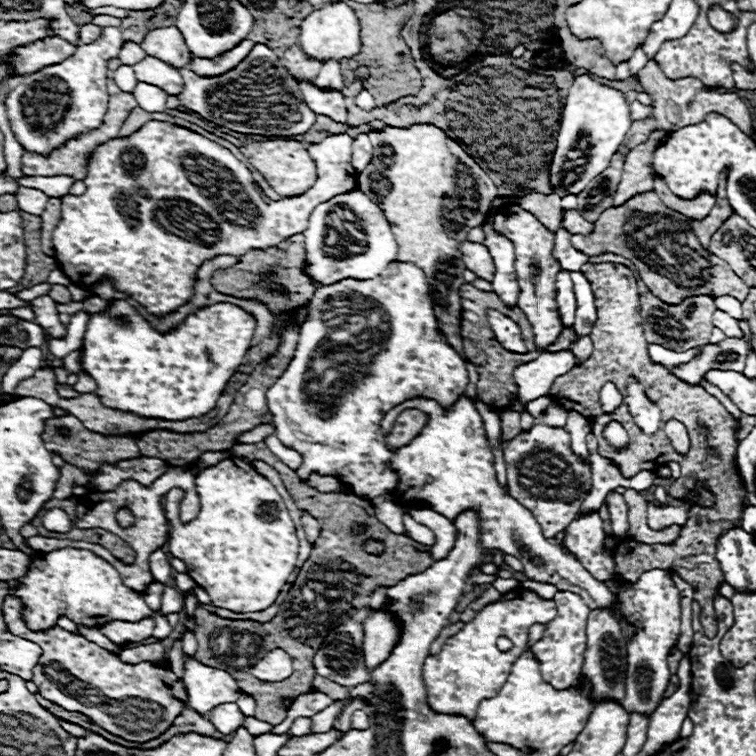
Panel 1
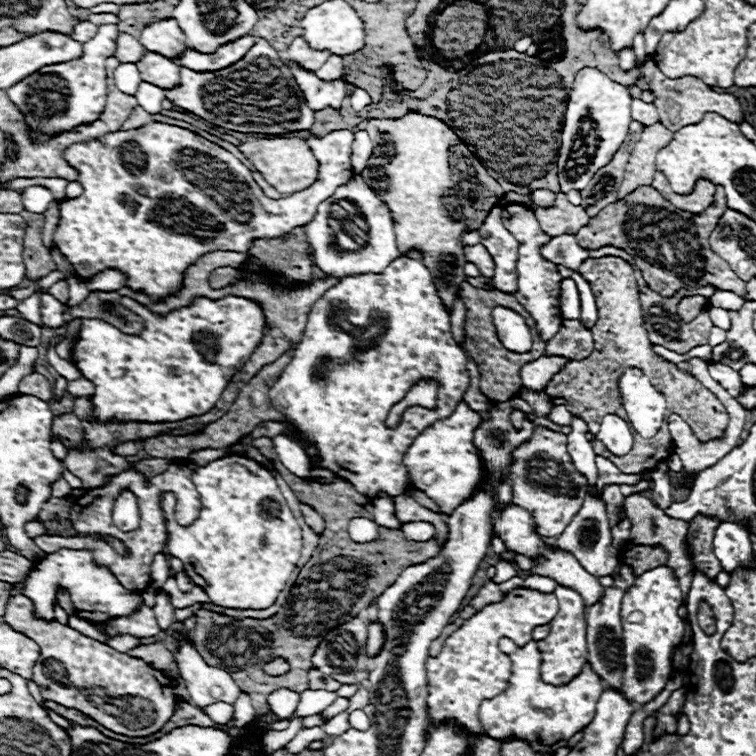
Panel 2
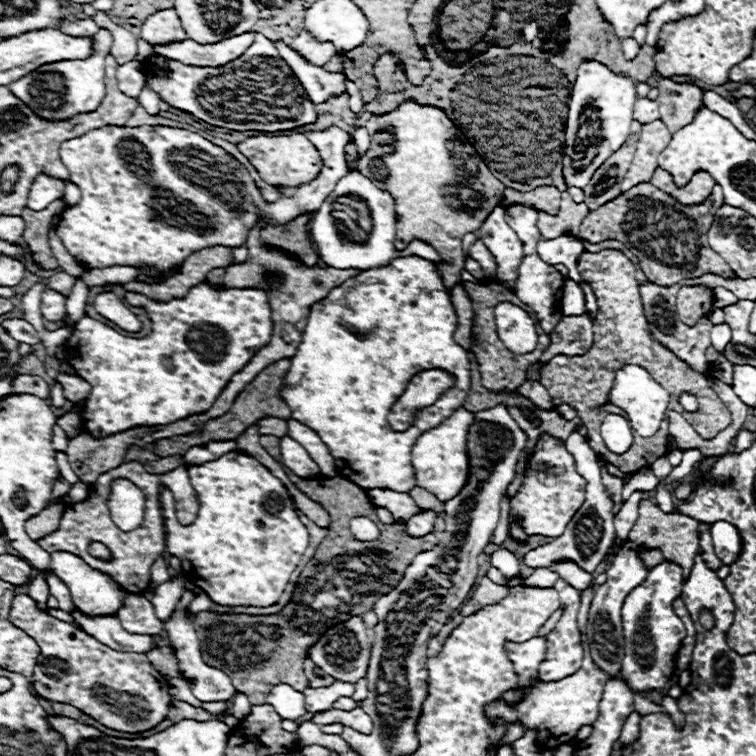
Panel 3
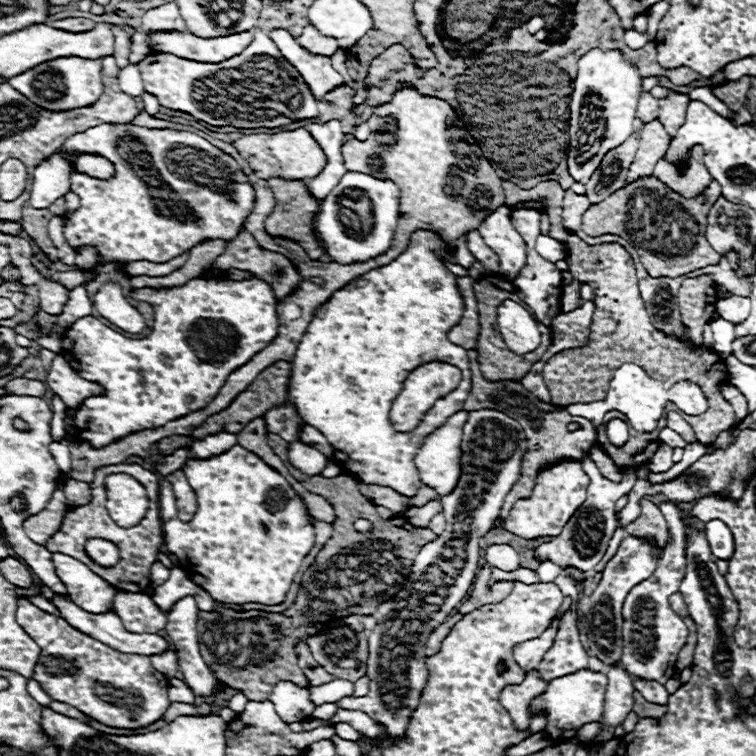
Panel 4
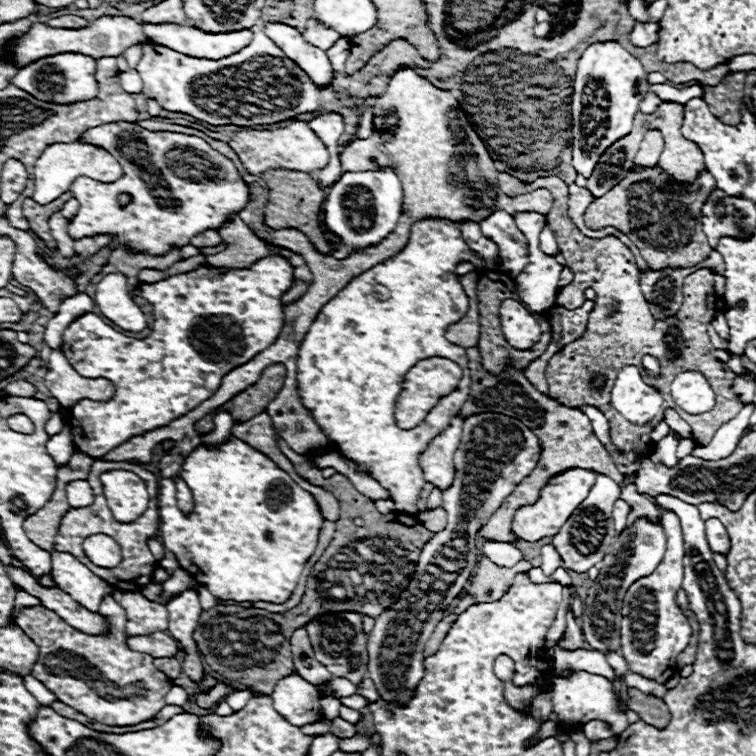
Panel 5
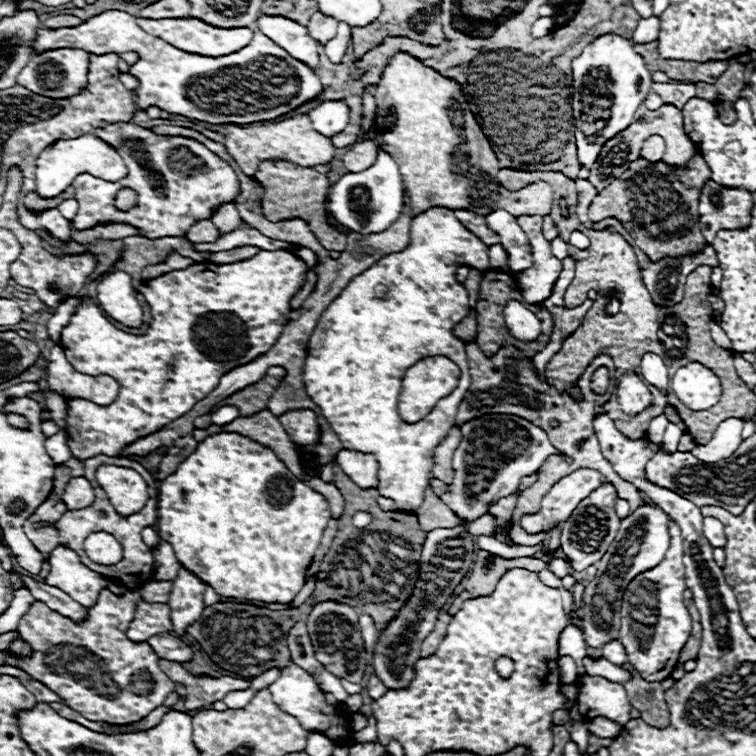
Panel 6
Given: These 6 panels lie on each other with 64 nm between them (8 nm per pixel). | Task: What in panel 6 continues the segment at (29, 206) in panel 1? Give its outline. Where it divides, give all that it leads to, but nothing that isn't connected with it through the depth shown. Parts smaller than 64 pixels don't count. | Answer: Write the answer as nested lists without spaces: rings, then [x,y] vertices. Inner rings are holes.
[[[84,134],[74,140],[60,140],[48,146],[36,160],[36,194],[42,198],[54,198],[56,194],[64,192],[78,174],[84,172],[102,178],[106,182],[112,182],[126,176],[126,166],[120,154],[116,154],[112,146],[100,142],[100,138],[96,138],[94,134]]]

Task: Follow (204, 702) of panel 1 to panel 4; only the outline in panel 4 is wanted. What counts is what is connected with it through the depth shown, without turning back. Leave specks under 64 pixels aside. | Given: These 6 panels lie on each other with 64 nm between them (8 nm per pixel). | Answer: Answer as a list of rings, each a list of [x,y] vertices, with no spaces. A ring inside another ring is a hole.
[[[184,596],[182,600],[178,600],[170,614],[168,614],[168,622],[166,622],[166,634],[170,638],[170,642],[174,644],[174,650],[176,650],[176,656],[178,656],[178,664],[180,664],[180,672],[184,674],[184,680],[186,684],[194,690],[196,696],[212,696],[216,692],[220,692],[220,684],[224,684],[208,666],[206,662],[202,660],[200,656],[200,642],[198,642],[198,632],[196,632],[196,620],[198,620],[198,608],[196,608],[196,600],[194,596]]]

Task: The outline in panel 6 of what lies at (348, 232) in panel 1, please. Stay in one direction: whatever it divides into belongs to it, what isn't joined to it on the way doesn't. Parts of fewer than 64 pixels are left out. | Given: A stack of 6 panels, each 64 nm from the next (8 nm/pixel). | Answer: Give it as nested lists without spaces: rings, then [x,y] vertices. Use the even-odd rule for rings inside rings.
[[[380,152],[374,166],[364,172],[344,174],[328,194],[328,212],[334,224],[346,232],[380,234],[396,222],[402,212],[402,176],[390,154]]]

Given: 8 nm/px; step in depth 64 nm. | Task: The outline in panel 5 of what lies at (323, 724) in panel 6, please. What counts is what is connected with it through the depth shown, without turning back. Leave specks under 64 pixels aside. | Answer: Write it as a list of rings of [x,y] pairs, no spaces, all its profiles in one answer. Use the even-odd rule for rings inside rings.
[[[300,676],[282,678],[272,692],[276,712],[294,726],[314,724],[320,720],[320,714],[316,714],[314,700],[316,700],[316,686],[308,684]]]

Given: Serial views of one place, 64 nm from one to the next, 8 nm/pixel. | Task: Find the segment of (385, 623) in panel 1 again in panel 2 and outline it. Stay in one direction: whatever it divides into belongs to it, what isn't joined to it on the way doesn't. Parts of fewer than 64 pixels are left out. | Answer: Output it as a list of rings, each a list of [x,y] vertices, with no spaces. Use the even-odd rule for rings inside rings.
[[[378,620],[368,624],[368,640],[366,640],[366,654],[368,658],[378,656],[378,652],[384,648],[384,628],[380,626]]]

